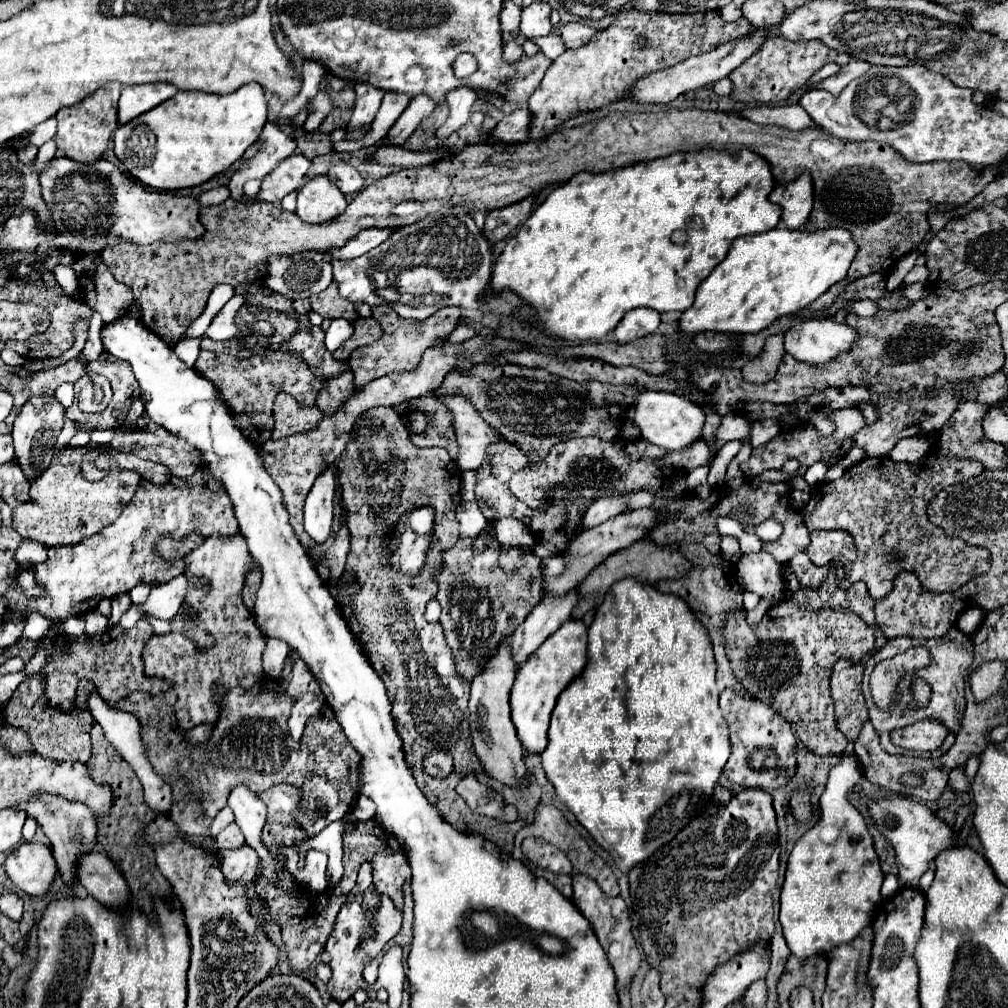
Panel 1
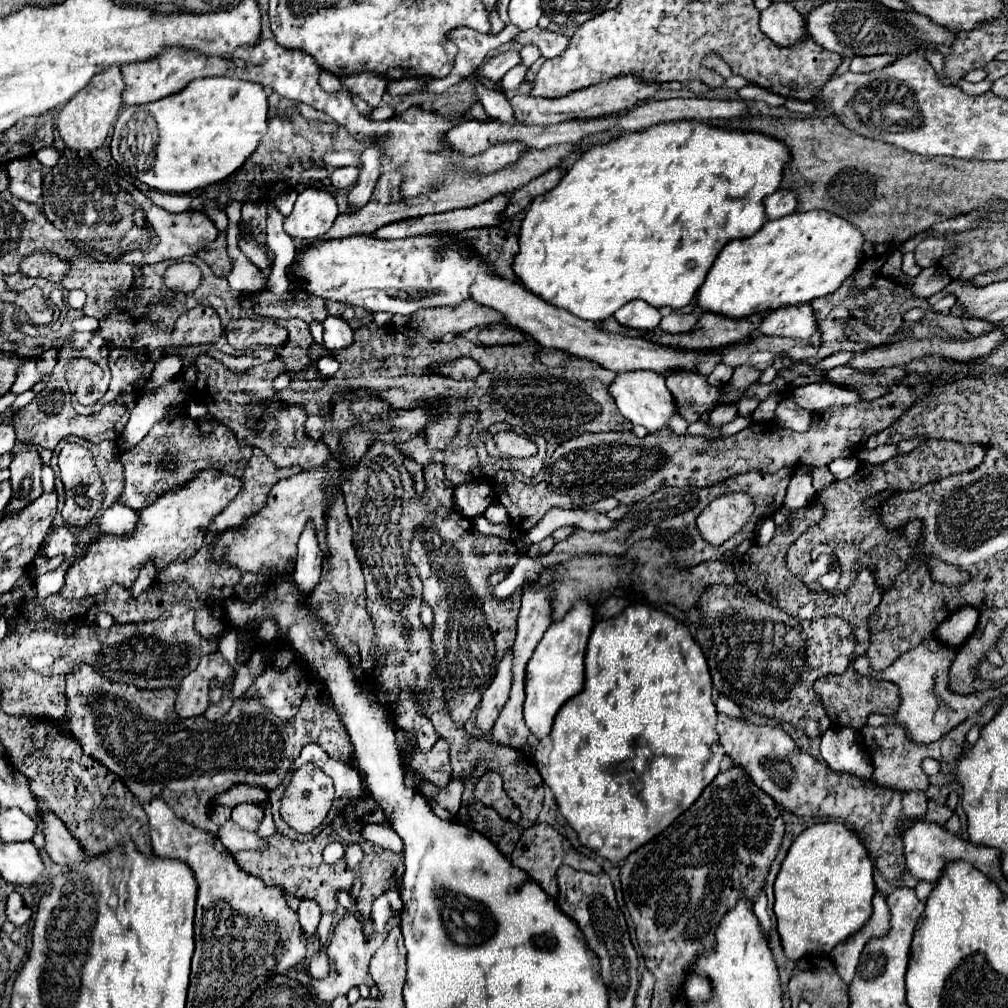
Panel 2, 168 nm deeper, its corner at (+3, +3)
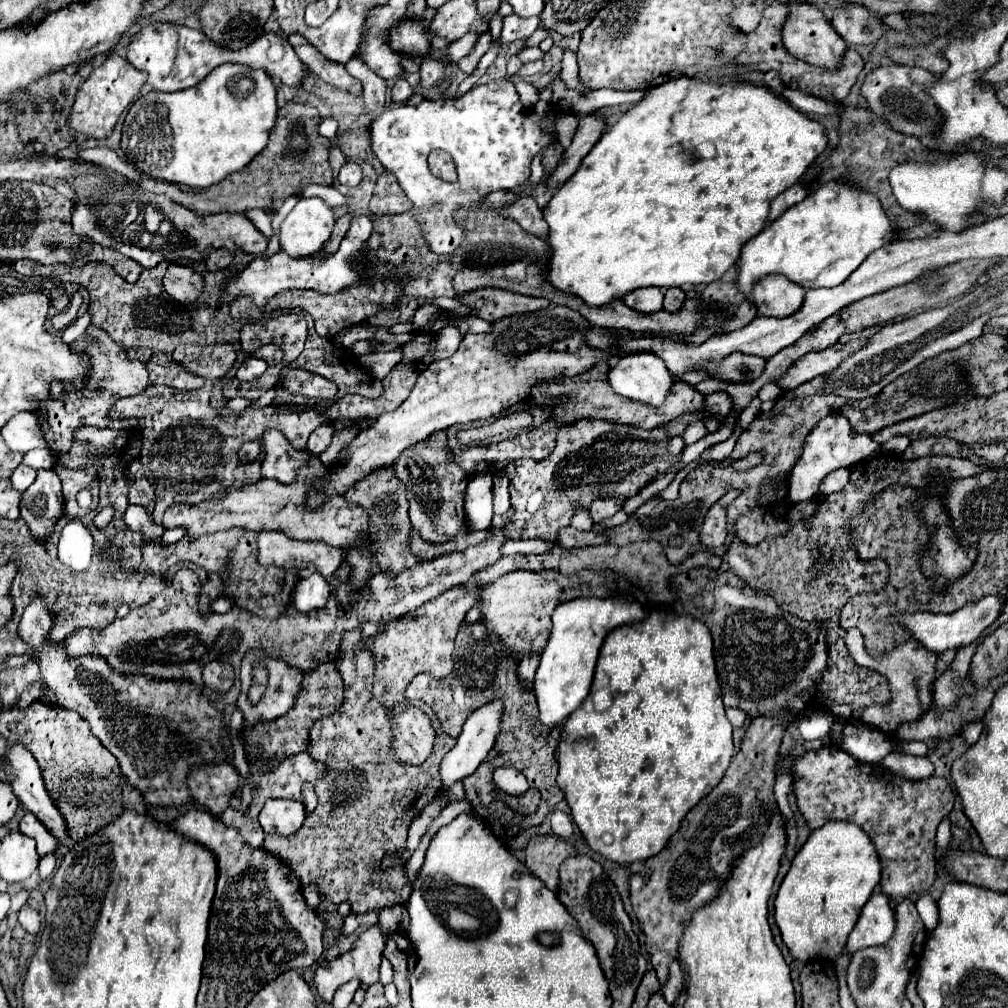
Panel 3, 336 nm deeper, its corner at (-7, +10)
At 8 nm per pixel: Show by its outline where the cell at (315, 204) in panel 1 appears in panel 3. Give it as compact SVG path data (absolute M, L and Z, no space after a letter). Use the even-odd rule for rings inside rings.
M300 199L280 227L280 245L292 257L308 257L330 239L334 223L334 209L324 199Z

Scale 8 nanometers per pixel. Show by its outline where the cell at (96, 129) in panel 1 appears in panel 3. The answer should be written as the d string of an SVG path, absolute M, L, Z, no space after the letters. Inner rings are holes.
M110 53L106 57L106 61L100 67L96 67L92 71L92 75L80 85L80 91L76 95L76 101L74 101L72 113L70 113L70 127L76 133L84 133L84 135L94 137L94 139L108 137L112 133L116 121L124 113L124 109L130 107L138 99L144 81L146 81L144 71L134 69L118 53Z

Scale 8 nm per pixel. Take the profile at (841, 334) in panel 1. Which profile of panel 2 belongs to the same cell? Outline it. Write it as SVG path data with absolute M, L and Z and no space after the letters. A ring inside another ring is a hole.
M798 304L798 306L770 310L760 322L758 330L764 336L788 336L806 342L810 340L810 336L814 336L818 328L810 304Z

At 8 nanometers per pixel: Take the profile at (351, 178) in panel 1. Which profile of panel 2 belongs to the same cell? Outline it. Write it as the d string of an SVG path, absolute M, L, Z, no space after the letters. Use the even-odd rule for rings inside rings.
M344 166L344 168L336 168L330 174L330 182L336 190L348 190L356 184L358 180L358 168L356 166Z

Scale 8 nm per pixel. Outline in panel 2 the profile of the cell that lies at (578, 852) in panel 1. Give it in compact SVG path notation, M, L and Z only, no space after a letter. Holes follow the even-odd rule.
M536 824L534 828L524 830L524 834L522 834L522 838L518 840L518 844L516 844L514 854L510 856L510 860L512 860L514 866L522 868L536 884L540 884L540 888L542 888L550 898L556 898L556 896L558 896L556 870L558 870L560 864L572 866L574 870L586 870L586 872L592 872L592 874L602 872L602 868L600 868L594 860L590 860L590 858L578 854L578 852L572 848L572 844L570 844L564 836L560 836L560 834L558 834L552 826L548 826L548 824Z

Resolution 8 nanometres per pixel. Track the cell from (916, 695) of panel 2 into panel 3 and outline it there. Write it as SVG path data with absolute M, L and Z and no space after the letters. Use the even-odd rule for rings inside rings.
M850 629L848 635L846 635L846 647L852 655L852 659L862 665L862 667L868 667L868 669L874 669L878 673L882 673L888 683L890 683L890 689L892 689L892 701L884 707L872 707L872 709L866 709L864 711L864 717L862 721L864 723L870 723L882 731L894 731L900 723L904 721L914 721L918 717L922 717L930 703L932 703L932 687L930 687L930 681L936 679L936 663L938 663L938 653L934 651L928 651L920 641L912 639L912 641L906 641L904 645L896 647L892 653L884 655L882 659L872 659L868 655L868 651L864 649L864 643L862 643L862 633L858 629ZM918 681L926 681L924 685L918 685Z

